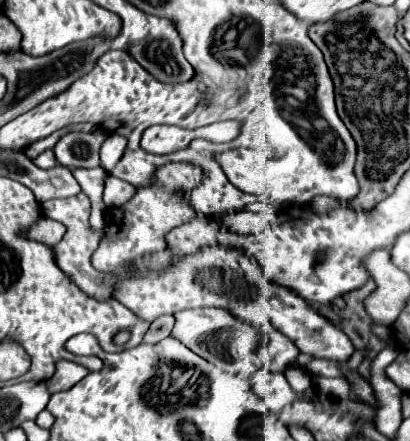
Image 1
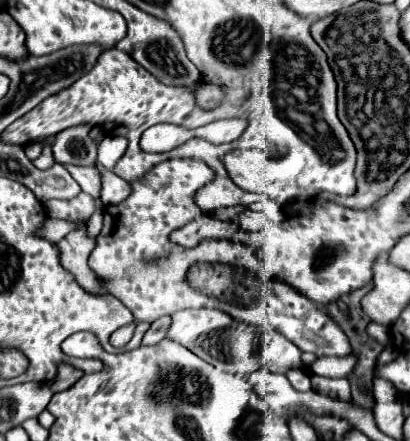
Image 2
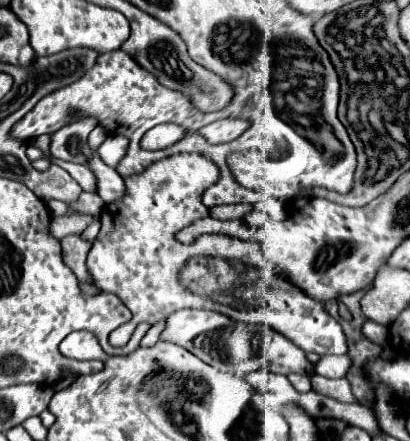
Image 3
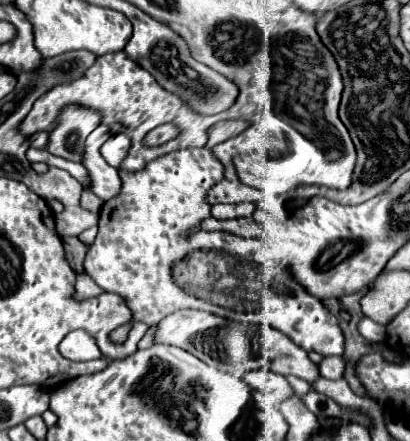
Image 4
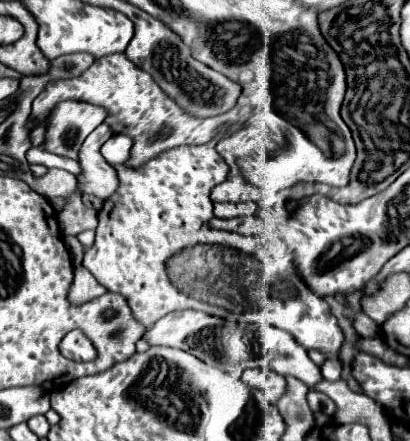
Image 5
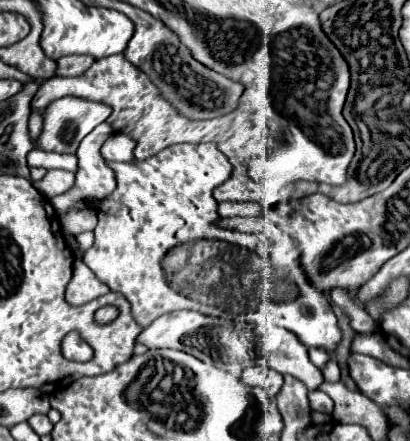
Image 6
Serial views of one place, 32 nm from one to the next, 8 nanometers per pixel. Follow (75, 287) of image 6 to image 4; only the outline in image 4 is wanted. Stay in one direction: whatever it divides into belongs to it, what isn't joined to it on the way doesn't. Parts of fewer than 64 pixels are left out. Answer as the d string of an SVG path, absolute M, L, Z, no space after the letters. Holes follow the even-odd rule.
M80 272L76 274L76 288L74 288L74 298L76 300L86 300L86 298L96 298L100 296L104 290L98 288L98 284L94 284L92 276L88 276L88 272Z

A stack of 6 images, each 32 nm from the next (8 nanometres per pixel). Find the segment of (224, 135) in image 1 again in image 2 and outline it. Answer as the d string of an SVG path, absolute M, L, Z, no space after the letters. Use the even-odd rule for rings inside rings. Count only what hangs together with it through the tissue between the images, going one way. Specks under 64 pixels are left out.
M224 119L199 127L204 131L204 138L213 144L229 143L237 139L245 130L245 119Z

